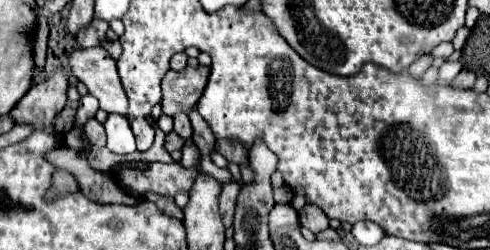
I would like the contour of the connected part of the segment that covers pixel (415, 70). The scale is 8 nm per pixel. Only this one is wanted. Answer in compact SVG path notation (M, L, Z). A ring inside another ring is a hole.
M423 55L423 57L419 57L413 65L409 65L409 69L407 69L407 73L411 75L411 77L415 77L415 79L419 79L427 69L431 67L431 57L429 55Z

